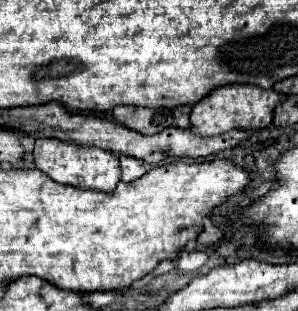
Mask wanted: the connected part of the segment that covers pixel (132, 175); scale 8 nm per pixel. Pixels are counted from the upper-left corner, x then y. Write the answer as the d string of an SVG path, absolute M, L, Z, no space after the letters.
M119 156L119 164L121 164L121 180L123 182L133 182L147 172L145 162L131 158L131 156Z

